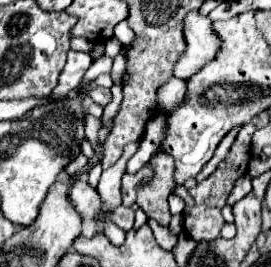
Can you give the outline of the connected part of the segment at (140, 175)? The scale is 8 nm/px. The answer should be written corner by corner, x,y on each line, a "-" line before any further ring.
144,166
136,174
124,174
124,178
122,178
122,204
132,206
136,202
136,186
142,180
150,180
150,178
152,178
152,170
148,166

